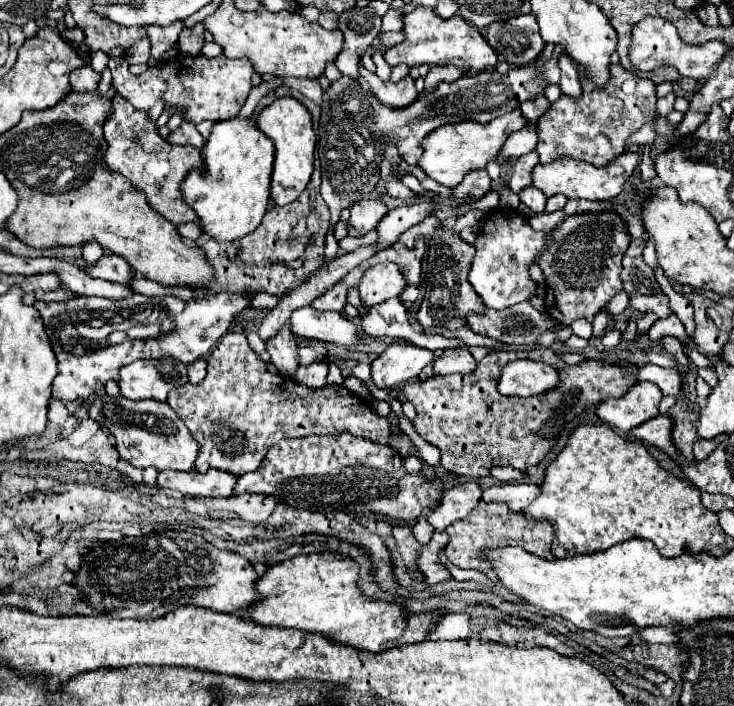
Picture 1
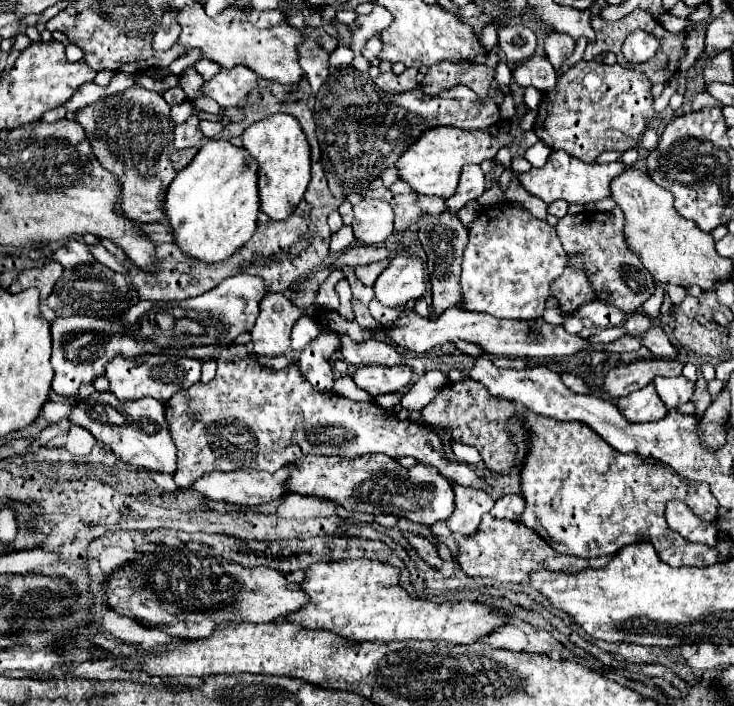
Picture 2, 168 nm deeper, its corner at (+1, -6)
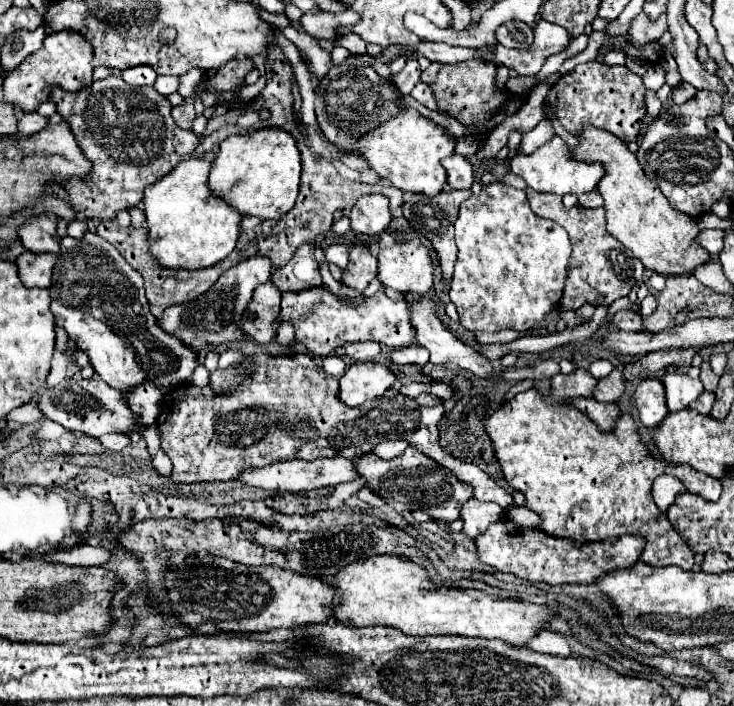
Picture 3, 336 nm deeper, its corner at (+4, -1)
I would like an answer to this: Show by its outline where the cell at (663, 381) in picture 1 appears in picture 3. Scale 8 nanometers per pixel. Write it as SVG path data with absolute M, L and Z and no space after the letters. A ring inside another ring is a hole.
M668 372L662 378L662 382L666 386L666 402L668 402L670 412L686 408L690 402L694 402L704 392L702 382L690 378L688 374Z

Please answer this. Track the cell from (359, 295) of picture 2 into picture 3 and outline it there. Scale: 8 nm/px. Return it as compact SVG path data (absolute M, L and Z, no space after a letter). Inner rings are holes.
M330 244L324 248L324 256L328 262L338 264L342 270L348 266L348 246L346 244Z

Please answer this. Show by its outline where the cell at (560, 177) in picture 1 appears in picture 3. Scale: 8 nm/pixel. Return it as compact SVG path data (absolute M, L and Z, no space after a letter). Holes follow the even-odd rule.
M554 136L550 142L540 146L532 154L516 154L510 162L510 168L516 176L524 178L526 184L536 190L536 192L552 192L552 194L584 194L596 188L598 180L604 174L602 164L588 164L588 162L578 162L570 158L568 146L560 136Z

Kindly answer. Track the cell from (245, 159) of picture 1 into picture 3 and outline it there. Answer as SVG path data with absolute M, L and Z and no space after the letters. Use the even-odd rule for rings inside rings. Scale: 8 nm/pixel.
M186 158L162 180L144 190L144 214L148 224L148 248L162 268L202 270L224 260L240 234L242 216L216 200L206 186L210 162L204 158Z

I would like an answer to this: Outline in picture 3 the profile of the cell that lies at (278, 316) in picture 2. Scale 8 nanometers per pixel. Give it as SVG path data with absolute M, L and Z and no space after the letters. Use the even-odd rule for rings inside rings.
M260 284L254 288L252 300L248 302L238 326L258 344L266 344L276 336L280 316L280 290L272 284Z

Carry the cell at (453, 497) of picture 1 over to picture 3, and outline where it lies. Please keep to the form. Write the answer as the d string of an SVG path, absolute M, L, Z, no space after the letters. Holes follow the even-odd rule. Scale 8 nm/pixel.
M470 498L462 506L462 522L464 522L462 532L466 532L470 538L478 538L488 530L490 524L502 520L504 516L506 516L506 510L502 510L498 504L478 502L476 498Z

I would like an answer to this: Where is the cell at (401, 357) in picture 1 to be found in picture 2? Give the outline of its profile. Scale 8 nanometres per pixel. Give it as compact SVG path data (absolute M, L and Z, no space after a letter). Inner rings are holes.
M371 365L361 367L353 373L353 381L371 393L373 397L383 393L395 393L403 387L407 387L413 379L413 369L409 365Z

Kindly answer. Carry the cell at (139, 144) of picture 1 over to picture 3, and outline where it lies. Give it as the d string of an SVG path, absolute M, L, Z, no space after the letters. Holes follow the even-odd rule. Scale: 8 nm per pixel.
M110 76L106 80L96 80L92 86L80 90L78 94L66 94L58 86L54 86L54 90L50 92L50 100L56 104L56 112L70 126L82 154L92 162L92 170L84 178L72 176L62 182L70 208L86 218L116 218L120 210L138 206L144 196L144 188L166 176L182 158L190 156L200 142L194 132L176 126L170 116L170 102L152 86L128 86L122 78Z

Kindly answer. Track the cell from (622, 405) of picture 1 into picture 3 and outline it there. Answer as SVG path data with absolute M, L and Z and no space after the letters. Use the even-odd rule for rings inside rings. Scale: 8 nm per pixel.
M644 378L636 388L636 394L632 398L632 406L634 406L636 418L644 426L648 426L648 428L658 426L664 420L664 416L668 414L666 392L664 392L662 380Z

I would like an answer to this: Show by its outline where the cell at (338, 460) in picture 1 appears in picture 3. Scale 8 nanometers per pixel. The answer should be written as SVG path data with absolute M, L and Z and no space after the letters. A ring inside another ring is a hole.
M408 446L408 450L392 460L380 460L374 458L374 454L366 454L360 458L354 458L356 470L368 480L366 486L376 492L378 496L398 500L402 504L408 504L410 510L422 510L430 518L438 522L454 522L460 518L460 508L466 504L466 500L472 498L472 486L458 480L448 468L440 466L436 460L428 458L426 454L420 454L414 446Z

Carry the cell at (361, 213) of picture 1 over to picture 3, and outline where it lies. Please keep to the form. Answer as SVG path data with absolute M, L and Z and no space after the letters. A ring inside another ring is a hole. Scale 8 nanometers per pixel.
M366 194L358 198L356 206L350 212L352 230L356 230L362 236L376 238L382 234L382 230L390 224L390 208L388 198L384 194Z

